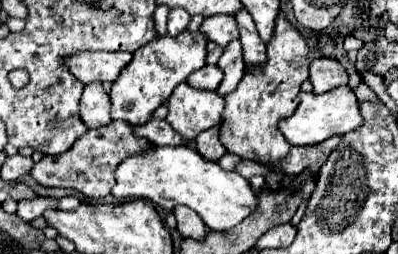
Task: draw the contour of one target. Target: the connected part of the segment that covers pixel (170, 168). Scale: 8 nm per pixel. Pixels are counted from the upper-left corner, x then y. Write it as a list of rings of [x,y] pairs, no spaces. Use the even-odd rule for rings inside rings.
[[[150,143],[146,151],[132,155],[122,161],[116,169],[116,185],[112,187],[112,195],[118,201],[130,199],[146,199],[164,209],[174,209],[176,205],[188,205],[194,209],[208,229],[226,231],[236,227],[244,217],[248,217],[256,209],[256,193],[250,189],[250,183],[238,175],[236,171],[228,173],[220,169],[216,161],[202,159],[194,147],[158,147]]]

